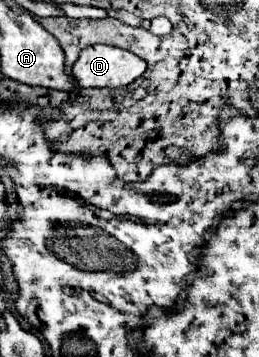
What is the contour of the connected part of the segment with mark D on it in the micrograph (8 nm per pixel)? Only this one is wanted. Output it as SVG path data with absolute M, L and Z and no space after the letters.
M89 45L73 65L79 87L127 87L147 71L147 63L131 51L111 45Z

